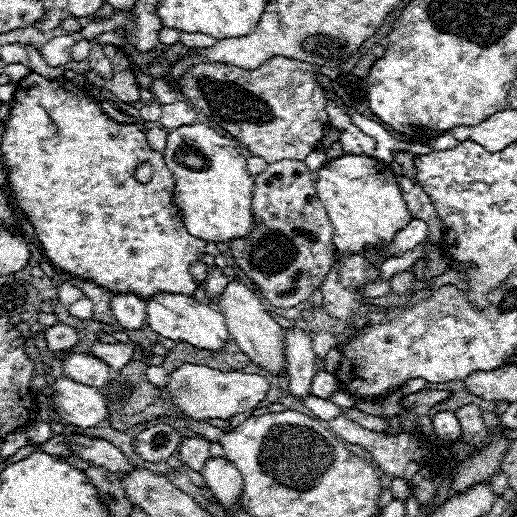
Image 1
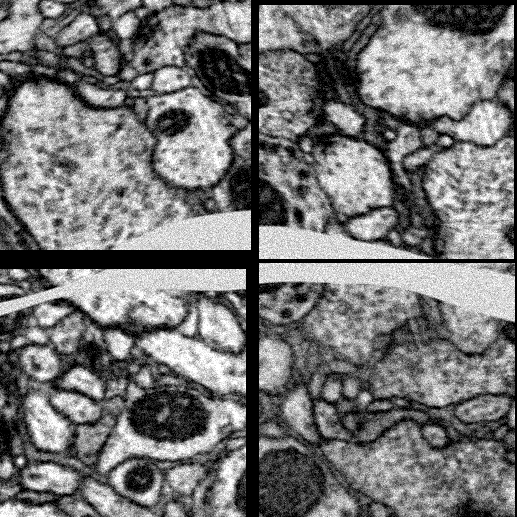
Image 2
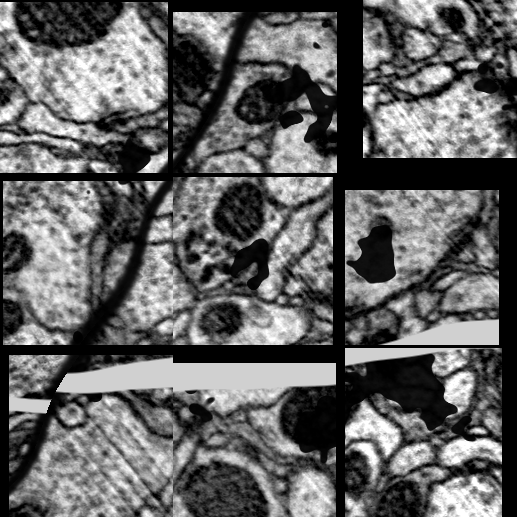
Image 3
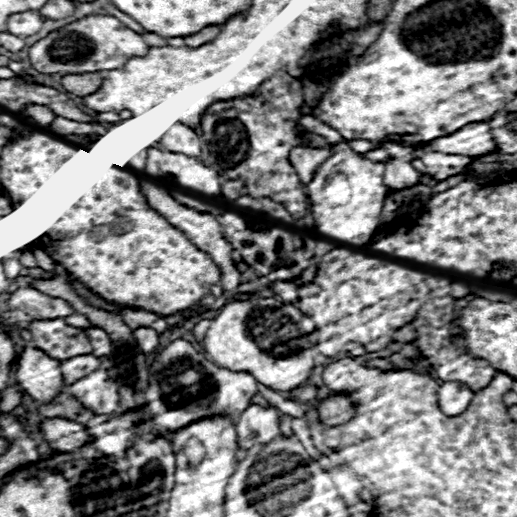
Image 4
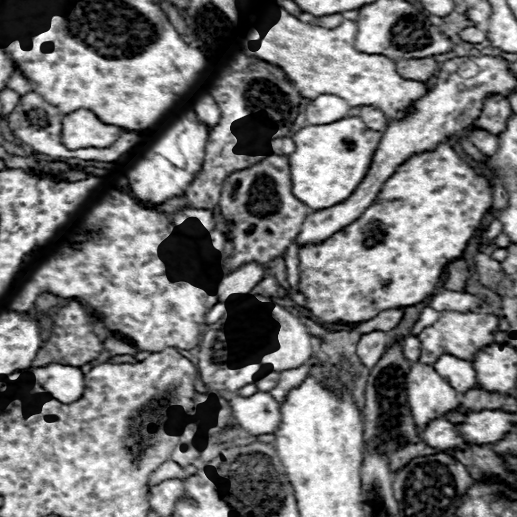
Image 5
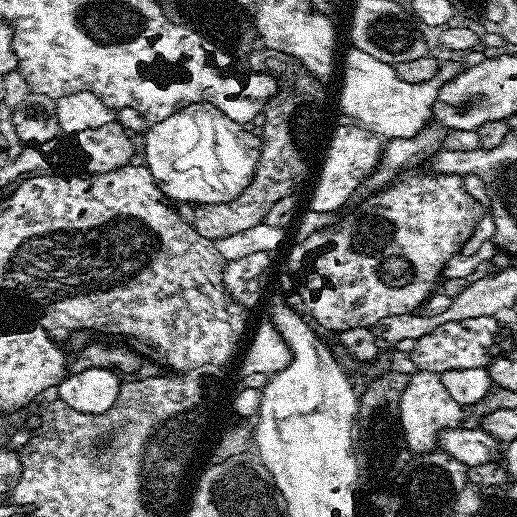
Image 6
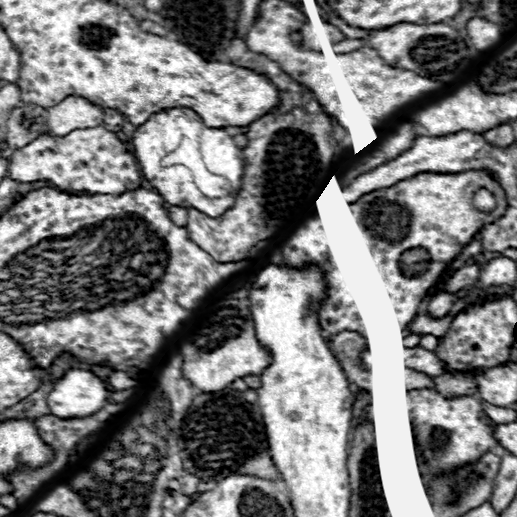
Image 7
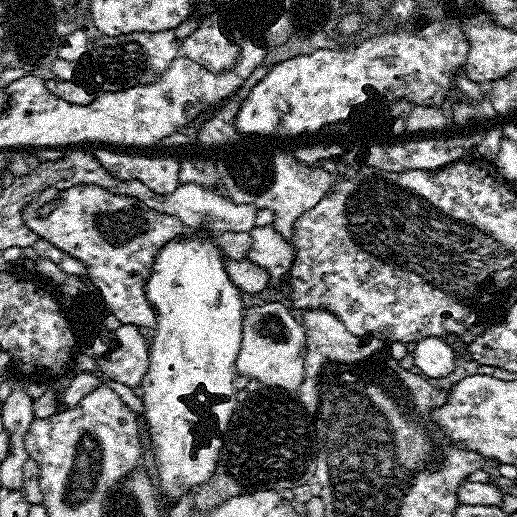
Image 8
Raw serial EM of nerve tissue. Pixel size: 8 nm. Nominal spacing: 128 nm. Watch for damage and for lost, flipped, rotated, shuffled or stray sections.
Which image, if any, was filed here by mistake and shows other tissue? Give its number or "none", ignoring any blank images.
none

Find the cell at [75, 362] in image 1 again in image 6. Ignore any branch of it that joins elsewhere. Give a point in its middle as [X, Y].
[425, 408]

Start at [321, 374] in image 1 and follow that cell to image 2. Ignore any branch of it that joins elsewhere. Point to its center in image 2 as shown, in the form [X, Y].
[329, 423]

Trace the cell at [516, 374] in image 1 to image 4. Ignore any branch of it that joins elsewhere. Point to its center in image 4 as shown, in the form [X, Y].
[434, 323]

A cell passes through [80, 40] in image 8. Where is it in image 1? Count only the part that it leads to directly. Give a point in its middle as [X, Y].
[82, 2]

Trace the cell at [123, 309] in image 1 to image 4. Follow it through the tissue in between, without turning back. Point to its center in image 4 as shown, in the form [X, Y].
[148, 340]

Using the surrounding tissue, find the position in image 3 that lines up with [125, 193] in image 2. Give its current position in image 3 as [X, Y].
[356, 216]

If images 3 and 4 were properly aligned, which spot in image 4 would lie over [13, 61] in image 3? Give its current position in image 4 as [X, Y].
[516, 85]

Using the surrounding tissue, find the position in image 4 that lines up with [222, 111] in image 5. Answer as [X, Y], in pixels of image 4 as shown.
[273, 154]

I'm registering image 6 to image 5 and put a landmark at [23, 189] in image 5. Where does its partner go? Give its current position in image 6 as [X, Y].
[15, 178]

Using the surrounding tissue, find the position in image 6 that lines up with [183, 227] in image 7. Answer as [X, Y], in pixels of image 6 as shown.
[190, 217]

